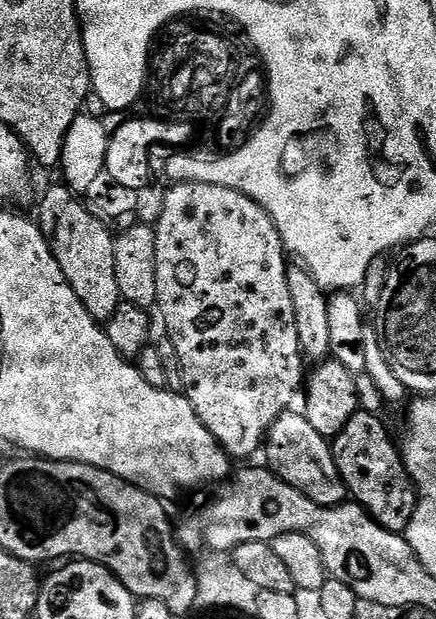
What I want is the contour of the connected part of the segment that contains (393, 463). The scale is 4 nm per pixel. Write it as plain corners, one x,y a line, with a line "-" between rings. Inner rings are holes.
365,408
358,409
343,430
332,439
331,445
335,464
339,464
339,476
343,476
343,484
347,484
349,489
349,498
362,506
383,528
387,528
387,532
404,535
406,528
411,524
411,516
415,516
417,490
413,486
413,478
407,472
398,443
396,441
393,443
384,420

